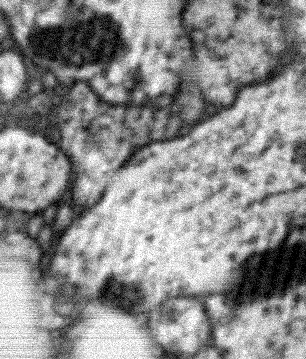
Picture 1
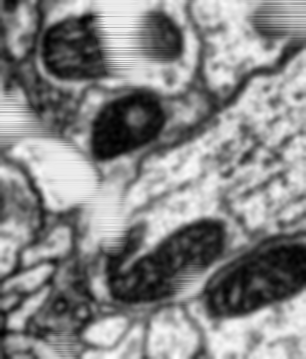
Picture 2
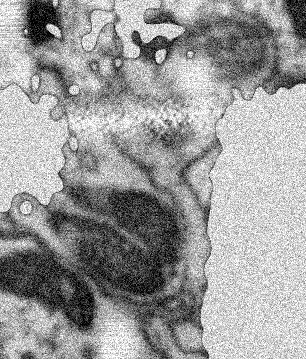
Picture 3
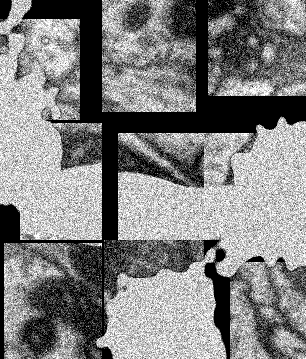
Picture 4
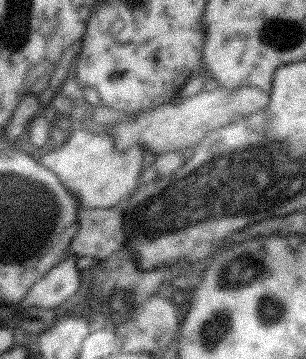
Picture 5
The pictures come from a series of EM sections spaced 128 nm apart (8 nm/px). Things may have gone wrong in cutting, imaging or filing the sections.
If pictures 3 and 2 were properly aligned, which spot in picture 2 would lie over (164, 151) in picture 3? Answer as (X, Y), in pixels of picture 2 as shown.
(130, 153)

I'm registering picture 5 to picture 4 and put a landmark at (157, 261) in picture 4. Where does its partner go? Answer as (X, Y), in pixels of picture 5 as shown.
(152, 240)

